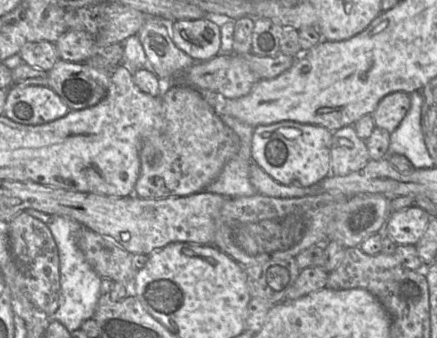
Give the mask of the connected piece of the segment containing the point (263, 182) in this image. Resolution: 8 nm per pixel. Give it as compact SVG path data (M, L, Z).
M253 160L250 164L249 180L259 194L270 197L297 198L319 194L318 189L315 189L318 183L310 187L286 186L280 184Z

